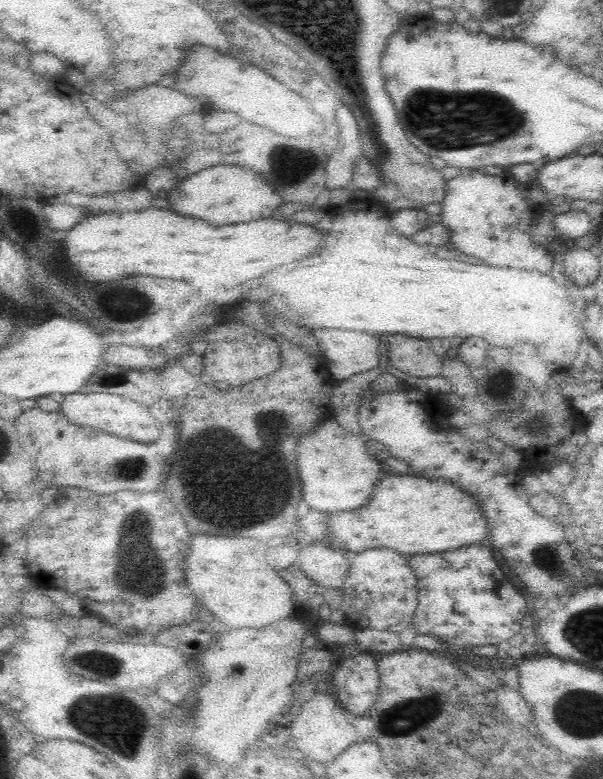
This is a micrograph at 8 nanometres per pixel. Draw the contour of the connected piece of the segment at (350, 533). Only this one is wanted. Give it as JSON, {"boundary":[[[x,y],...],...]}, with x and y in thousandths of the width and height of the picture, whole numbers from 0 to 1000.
{"boundary":[[[640,611],[624,619],[624,626],[617,632],[617,642],[590,655],[580,657],[544,659],[542,696],[564,701],[570,706],[600,709],[610,703],[650,703],[667,714],[673,711],[723,711],[730,706],[753,706],[763,701],[779,701],[803,688],[811,688],[809,674],[789,641],[776,633],[760,629],[753,621],[740,615],[710,616],[693,611]]]}

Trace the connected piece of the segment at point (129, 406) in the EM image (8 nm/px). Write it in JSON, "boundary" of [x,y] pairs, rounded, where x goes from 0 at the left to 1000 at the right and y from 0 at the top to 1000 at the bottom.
{"boundary":[[[113,506],[103,513],[103,526],[100,529],[113,537],[113,542],[129,544],[129,547],[153,547],[153,549],[166,549],[179,557],[199,560],[206,565],[219,565],[226,567],[255,567],[255,537],[245,531],[245,525],[239,526],[239,521],[232,521],[222,513],[212,511],[199,511],[192,506]]]}

